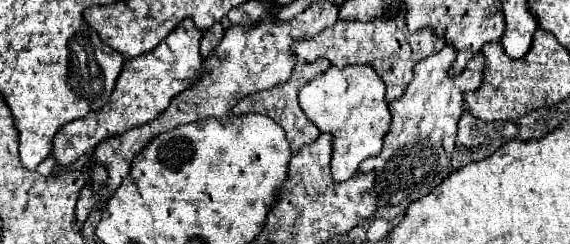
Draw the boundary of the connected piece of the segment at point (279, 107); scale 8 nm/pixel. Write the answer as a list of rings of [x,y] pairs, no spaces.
[[[316,60],[314,64],[300,64],[300,62],[298,62],[296,68],[294,68],[294,72],[292,72],[292,76],[290,76],[290,80],[288,80],[286,84],[280,84],[280,86],[274,86],[274,88],[270,88],[270,90],[262,90],[262,92],[254,92],[254,94],[250,94],[250,96],[244,96],[244,98],[234,106],[232,114],[244,116],[244,114],[256,112],[256,114],[266,114],[268,118],[276,120],[276,122],[284,128],[284,132],[286,132],[286,140],[290,142],[292,154],[296,154],[304,144],[312,144],[312,142],[320,136],[318,128],[314,128],[314,124],[310,124],[310,120],[306,120],[304,112],[300,110],[298,90],[300,90],[306,82],[310,82],[314,76],[326,72],[328,68],[330,68],[330,62],[328,62],[328,60]]]

